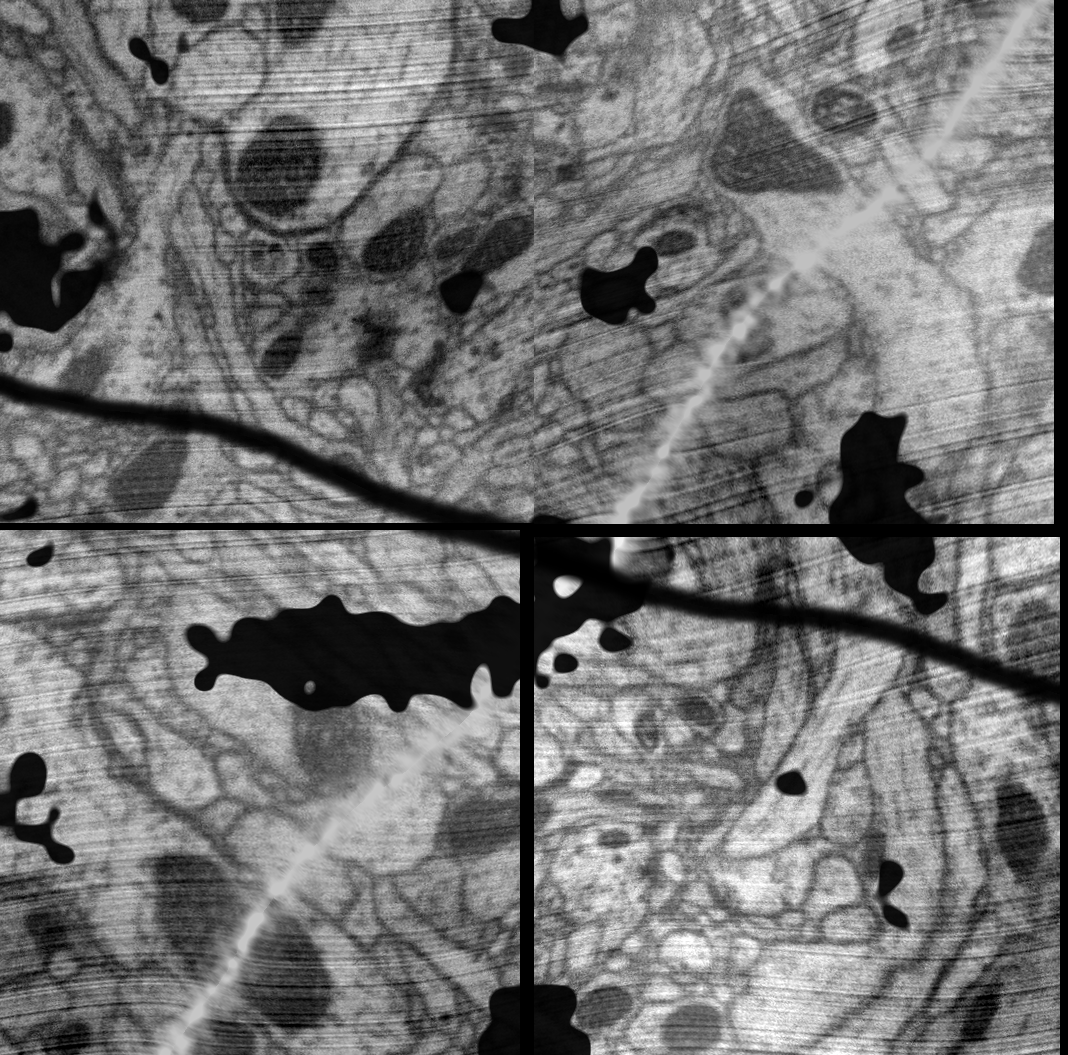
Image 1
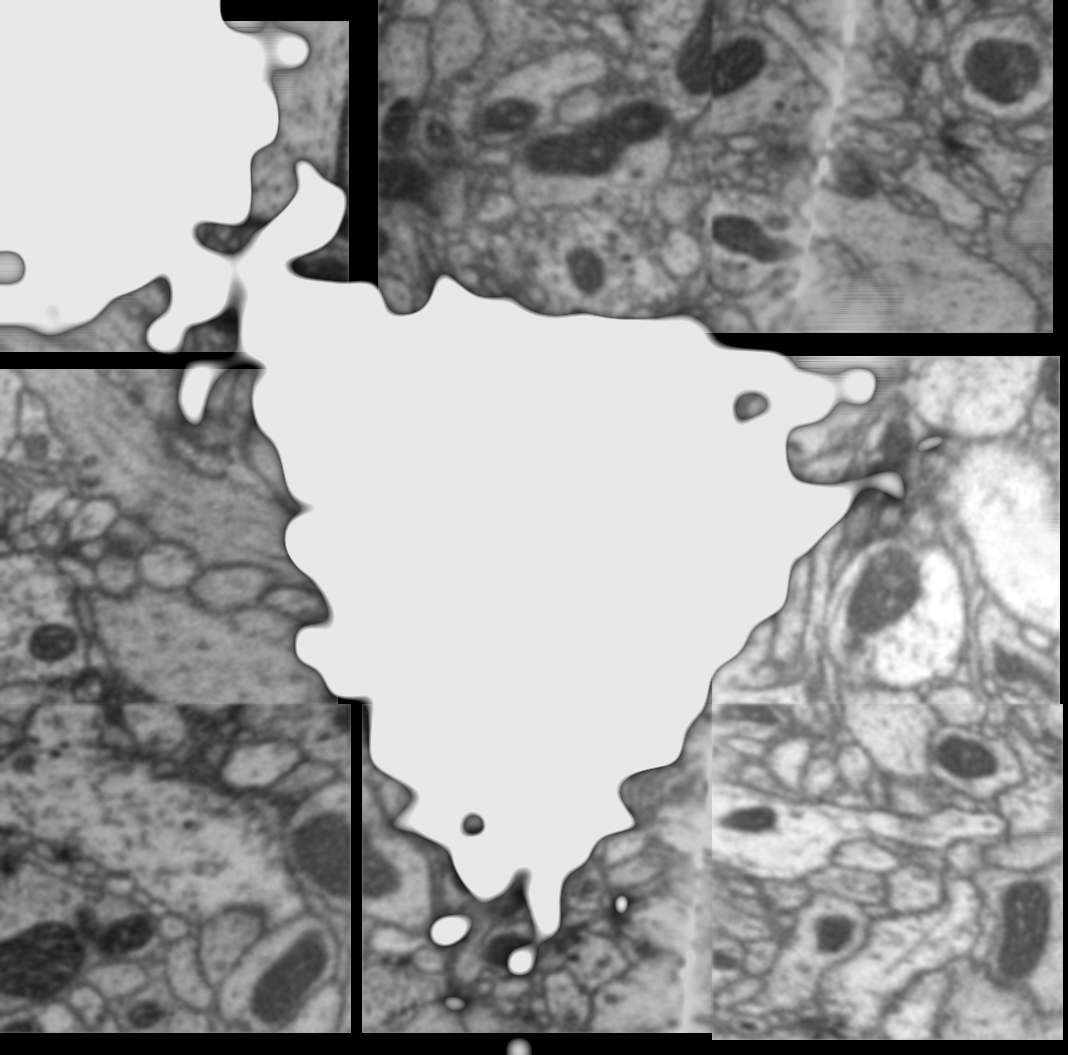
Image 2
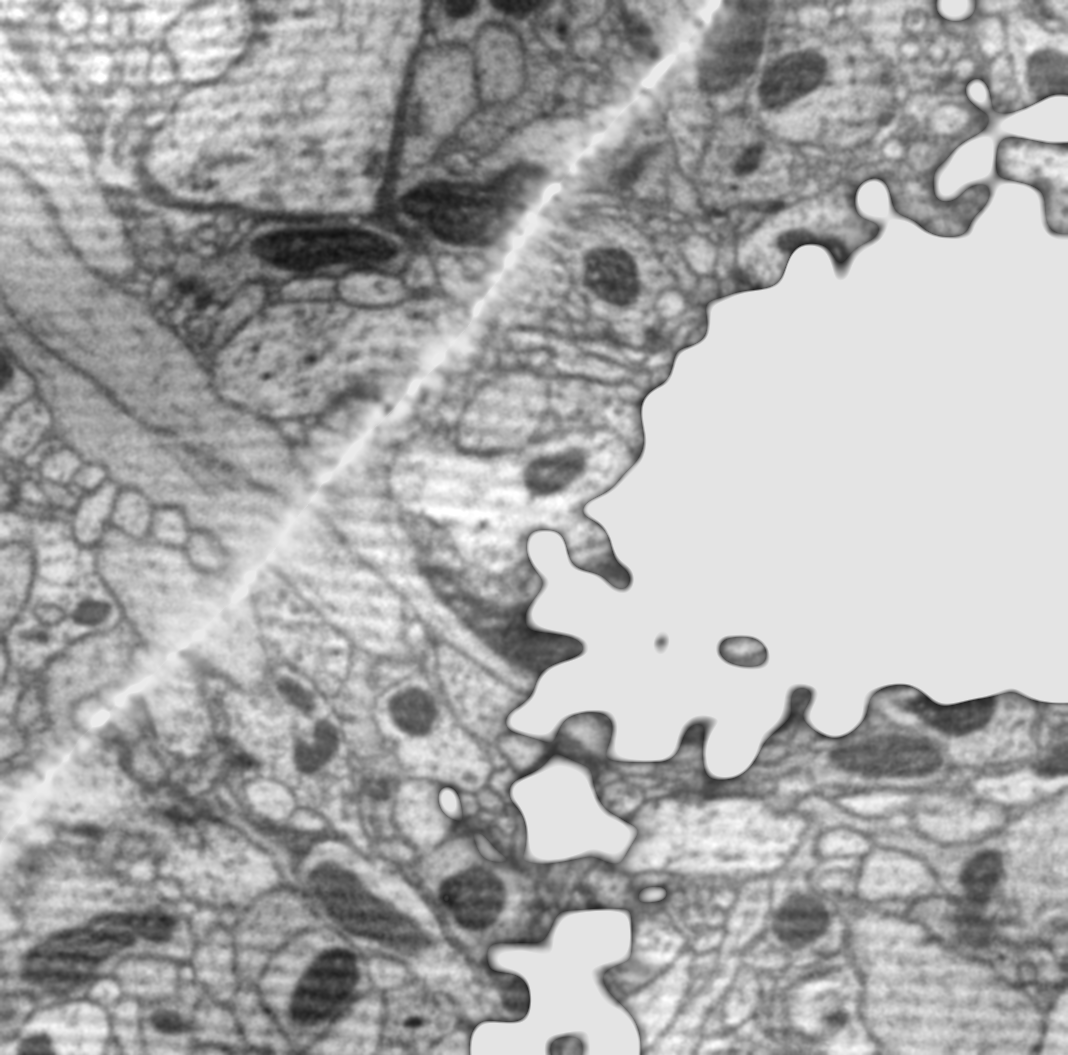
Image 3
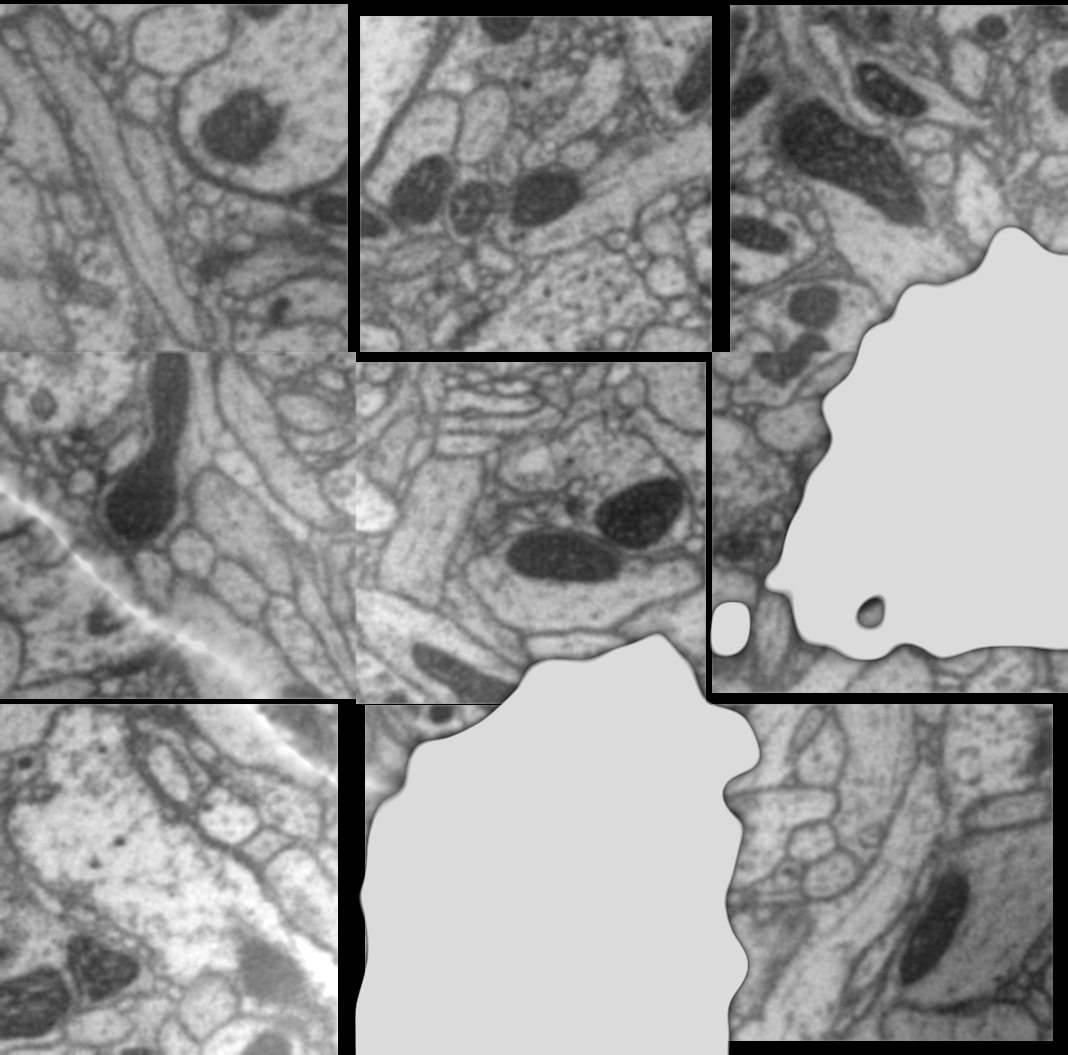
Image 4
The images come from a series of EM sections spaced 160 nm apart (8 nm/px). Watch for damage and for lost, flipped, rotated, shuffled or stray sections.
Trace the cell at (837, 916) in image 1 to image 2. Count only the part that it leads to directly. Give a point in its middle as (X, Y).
(915, 888)

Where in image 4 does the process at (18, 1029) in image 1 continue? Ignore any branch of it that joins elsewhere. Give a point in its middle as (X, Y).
(103, 1026)

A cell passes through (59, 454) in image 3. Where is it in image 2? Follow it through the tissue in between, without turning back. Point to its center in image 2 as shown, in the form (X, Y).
(43, 500)

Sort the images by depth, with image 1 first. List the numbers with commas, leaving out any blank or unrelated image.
1, 4, 2, 3

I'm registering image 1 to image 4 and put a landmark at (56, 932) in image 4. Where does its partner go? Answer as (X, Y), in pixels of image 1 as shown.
(6, 892)

